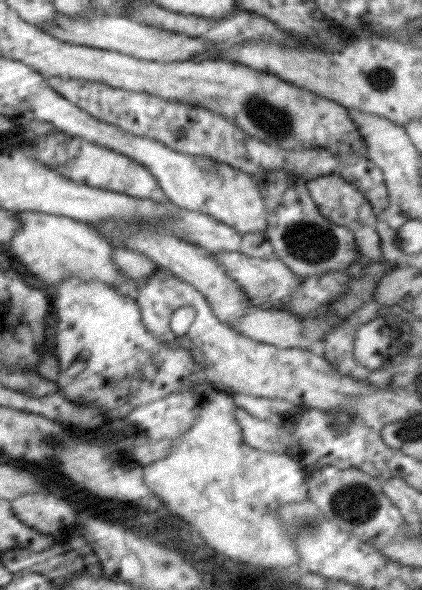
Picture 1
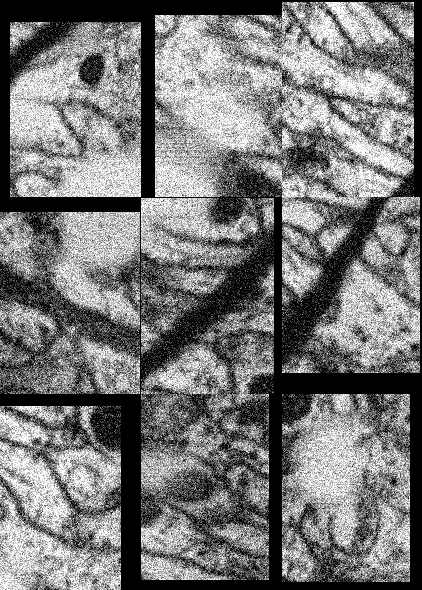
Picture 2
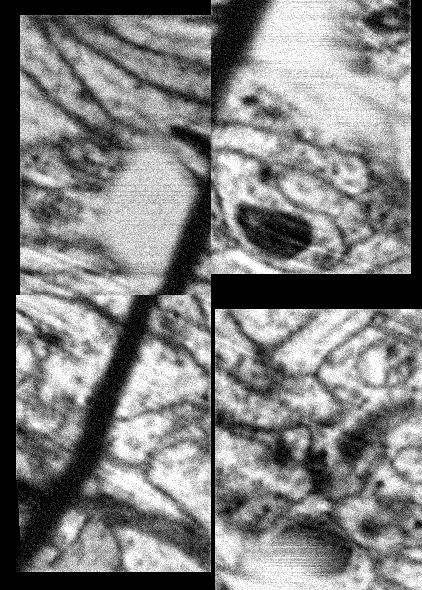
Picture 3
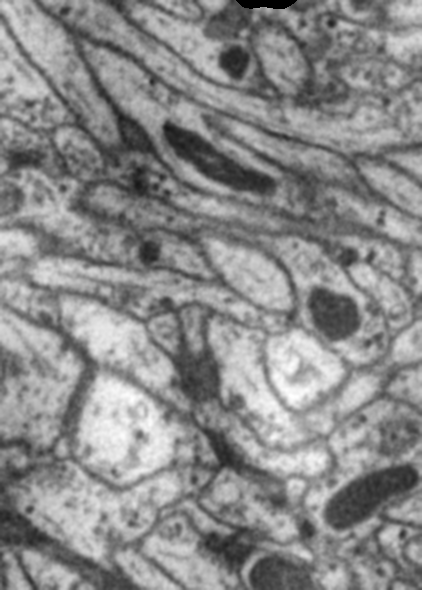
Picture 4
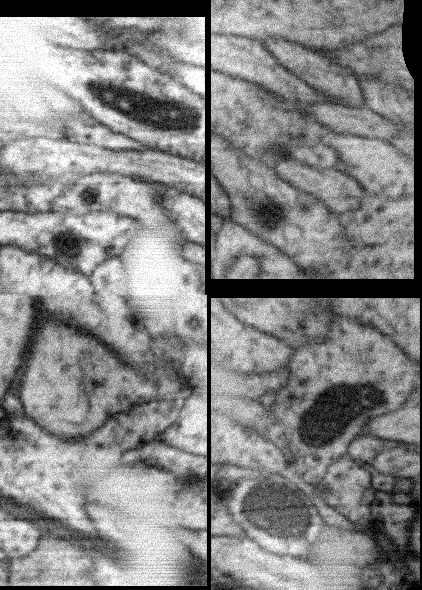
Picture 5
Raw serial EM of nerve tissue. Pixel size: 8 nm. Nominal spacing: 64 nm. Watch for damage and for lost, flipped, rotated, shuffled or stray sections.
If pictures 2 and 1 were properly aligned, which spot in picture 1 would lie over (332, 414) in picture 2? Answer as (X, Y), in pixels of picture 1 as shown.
(359, 256)

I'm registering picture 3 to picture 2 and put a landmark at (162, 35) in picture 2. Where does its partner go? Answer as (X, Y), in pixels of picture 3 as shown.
(190, 437)

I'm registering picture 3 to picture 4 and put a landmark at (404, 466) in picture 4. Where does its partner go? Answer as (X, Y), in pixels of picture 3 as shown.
(401, 392)

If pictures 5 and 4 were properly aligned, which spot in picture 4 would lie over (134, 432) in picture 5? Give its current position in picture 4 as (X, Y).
(172, 490)

